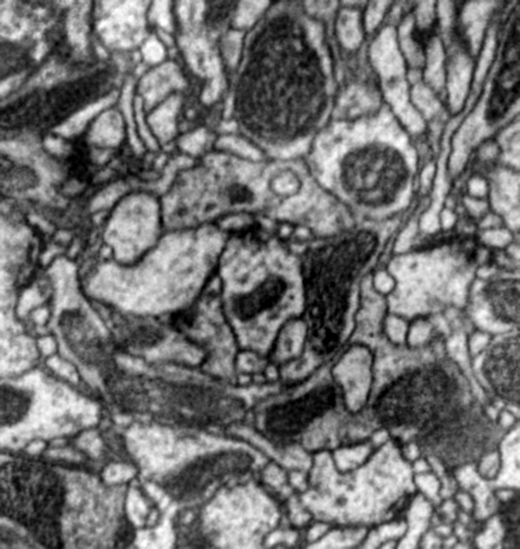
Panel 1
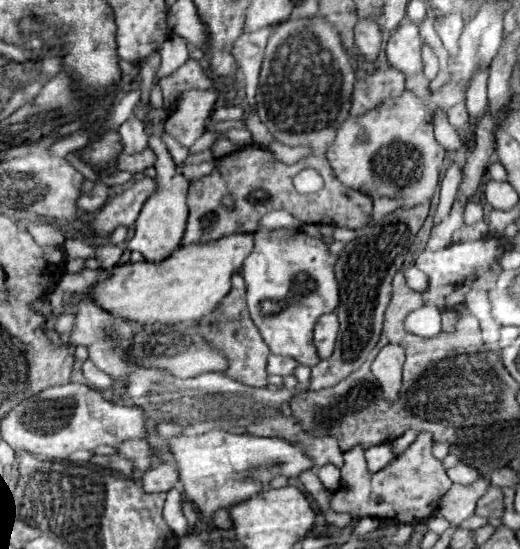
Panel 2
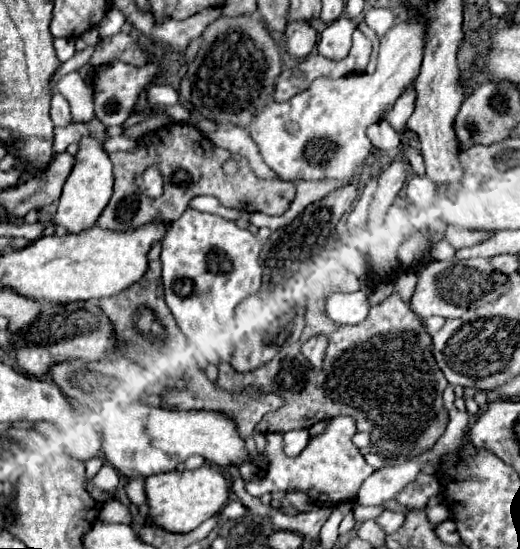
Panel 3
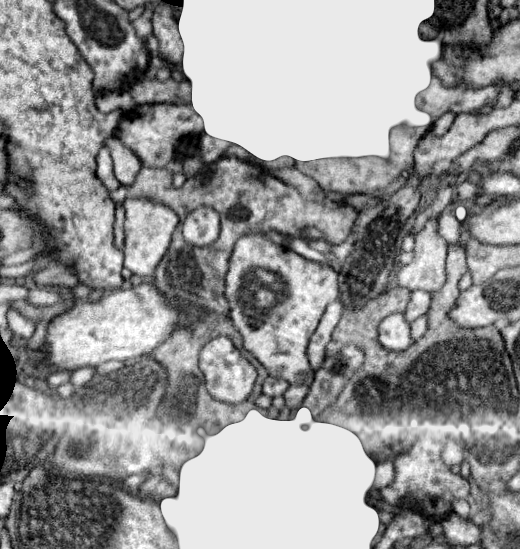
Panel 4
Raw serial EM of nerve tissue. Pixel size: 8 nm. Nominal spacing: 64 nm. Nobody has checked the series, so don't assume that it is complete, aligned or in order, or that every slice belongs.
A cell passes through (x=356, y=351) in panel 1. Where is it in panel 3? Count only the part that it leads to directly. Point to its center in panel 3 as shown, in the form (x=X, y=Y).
(x=314, y=349)

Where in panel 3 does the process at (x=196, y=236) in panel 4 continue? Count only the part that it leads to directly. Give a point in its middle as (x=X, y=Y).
(x=151, y=184)

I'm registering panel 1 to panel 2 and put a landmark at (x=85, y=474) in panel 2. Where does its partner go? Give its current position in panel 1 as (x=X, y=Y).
(x=47, y=464)

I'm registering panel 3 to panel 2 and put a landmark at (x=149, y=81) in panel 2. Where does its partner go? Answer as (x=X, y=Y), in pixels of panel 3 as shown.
(x=81, y=59)

